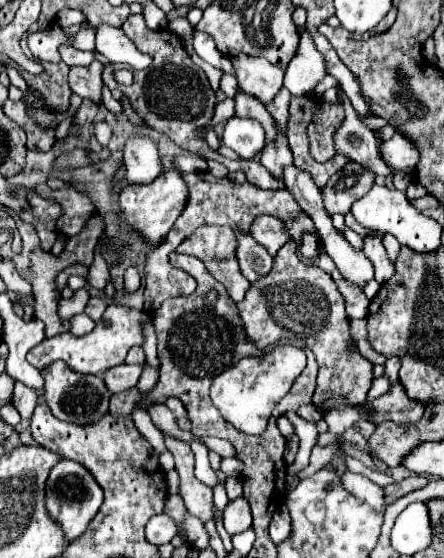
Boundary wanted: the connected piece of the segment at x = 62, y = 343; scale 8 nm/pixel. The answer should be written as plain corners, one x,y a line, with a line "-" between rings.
108,305
104,317
96,323
94,331
90,331
88,335
82,337
74,337
72,333
60,333
54,337
44,339
40,345
36,345
34,349
28,351
28,361
36,367
42,369
44,365
62,359
64,363
68,363
74,371
78,373
104,373
106,369
112,369
120,363
124,363
126,353
134,347
134,345
142,345
144,343
144,325
150,323
150,315
146,315
144,311
126,307
126,305

